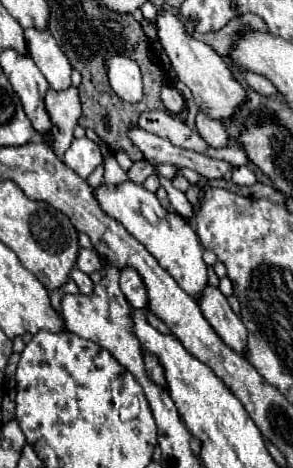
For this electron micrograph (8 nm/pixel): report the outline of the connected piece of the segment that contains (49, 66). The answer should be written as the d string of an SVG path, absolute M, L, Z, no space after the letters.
M27 28L25 30L25 42L29 56L37 64L37 68L47 78L49 86L53 90L63 90L71 86L71 64L65 58L63 50L57 46L55 38L49 34L49 30L37 30Z

